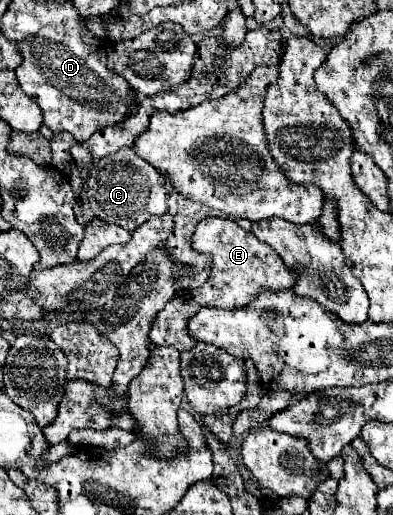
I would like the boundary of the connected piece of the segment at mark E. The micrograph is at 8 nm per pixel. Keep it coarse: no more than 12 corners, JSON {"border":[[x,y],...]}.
{"border":[[229,218],[191,238],[211,276],[157,314],[149,340],[179,352],[203,306],[239,308],[293,288],[279,254]]}

